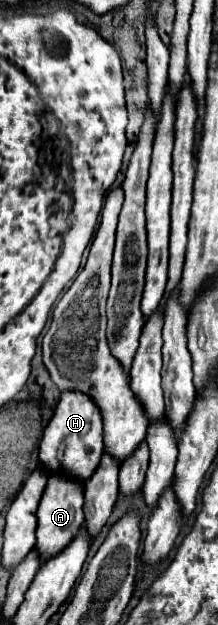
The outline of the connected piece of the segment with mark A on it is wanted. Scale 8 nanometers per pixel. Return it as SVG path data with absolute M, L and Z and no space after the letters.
M53 474L45 486L45 492L41 496L39 508L37 508L37 542L35 550L39 554L41 562L51 560L51 556L57 556L67 548L67 544L77 536L83 524L83 486L75 480L67 480L59 474Z

